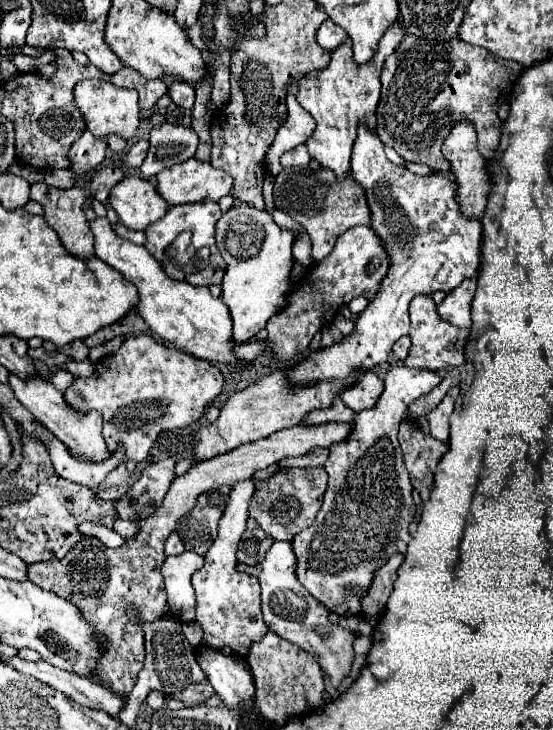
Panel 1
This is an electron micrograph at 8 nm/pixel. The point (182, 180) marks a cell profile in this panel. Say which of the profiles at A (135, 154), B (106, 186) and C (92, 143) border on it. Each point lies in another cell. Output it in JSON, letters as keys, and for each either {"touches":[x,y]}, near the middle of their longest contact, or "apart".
{"A":"apart","B":"apart","C":"apart"}

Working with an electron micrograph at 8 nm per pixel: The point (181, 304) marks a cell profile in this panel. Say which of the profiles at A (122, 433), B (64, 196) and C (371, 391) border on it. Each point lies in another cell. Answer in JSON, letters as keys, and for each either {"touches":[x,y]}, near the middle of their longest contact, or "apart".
{"A":{"touches":[184,350]},"B":{"touches":[93,237]},"C":"apart"}

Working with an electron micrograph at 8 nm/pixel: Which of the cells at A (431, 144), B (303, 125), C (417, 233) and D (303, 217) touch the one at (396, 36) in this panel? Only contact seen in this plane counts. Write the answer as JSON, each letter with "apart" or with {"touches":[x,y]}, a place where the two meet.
{"A":{"touches":[380,83]},"B":{"touches":[308,113]},"C":{"touches":[355,139]},"D":{"touches":[334,172]}}

